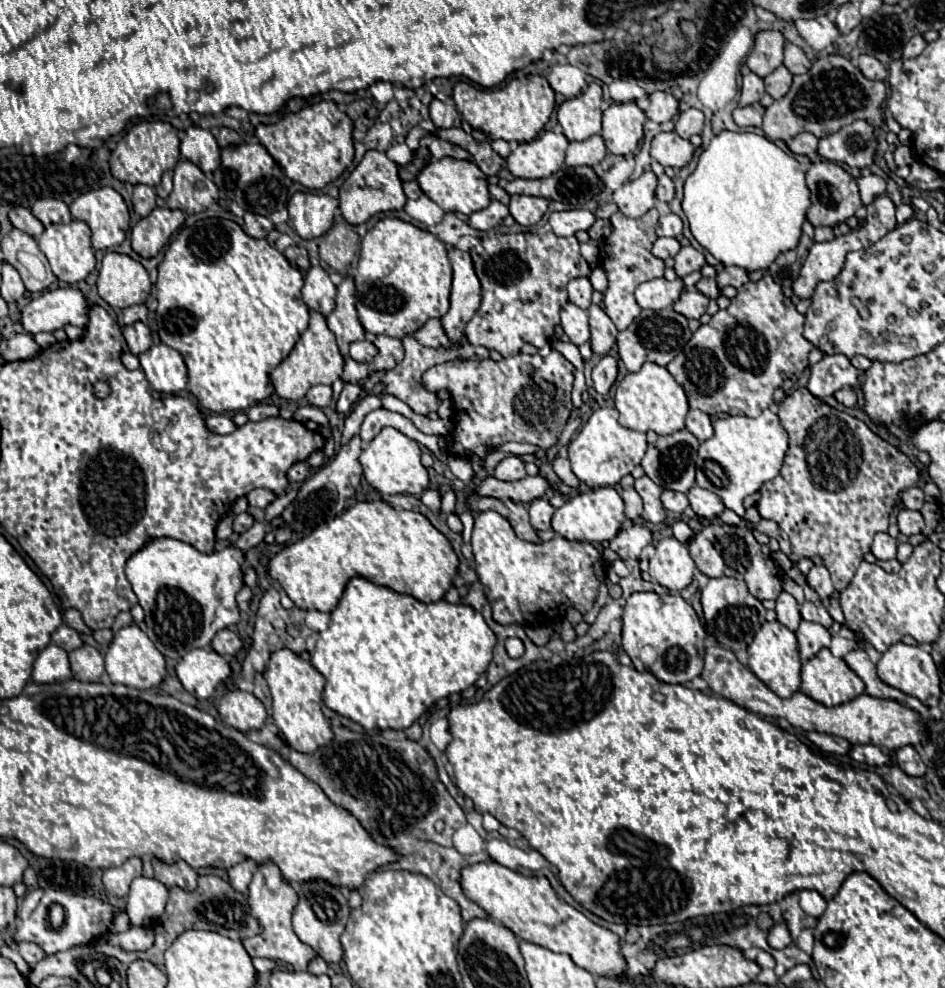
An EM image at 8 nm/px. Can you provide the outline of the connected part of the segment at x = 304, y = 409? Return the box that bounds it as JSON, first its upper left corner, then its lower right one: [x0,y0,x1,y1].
[294,406,332,438]

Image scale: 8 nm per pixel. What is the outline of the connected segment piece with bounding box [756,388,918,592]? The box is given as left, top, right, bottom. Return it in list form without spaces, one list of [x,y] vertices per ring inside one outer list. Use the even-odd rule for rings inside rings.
[[[806,388],[792,390],[778,404],[778,418],[786,428],[790,442],[780,474],[760,488],[762,498],[756,508],[762,518],[774,520],[788,534],[792,542],[792,560],[820,556],[832,576],[834,588],[842,592],[850,584],[864,554],[870,552],[874,534],[888,530],[890,510],[896,504],[900,490],[918,484],[918,468],[906,454],[874,434],[862,420],[832,408],[824,400],[812,396]]]

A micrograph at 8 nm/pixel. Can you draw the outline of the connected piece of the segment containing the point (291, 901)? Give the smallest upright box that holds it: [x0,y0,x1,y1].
[242,862,316,970]

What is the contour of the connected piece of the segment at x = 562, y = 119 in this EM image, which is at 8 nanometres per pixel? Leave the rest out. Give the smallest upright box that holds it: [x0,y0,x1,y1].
[558,82,602,140]

